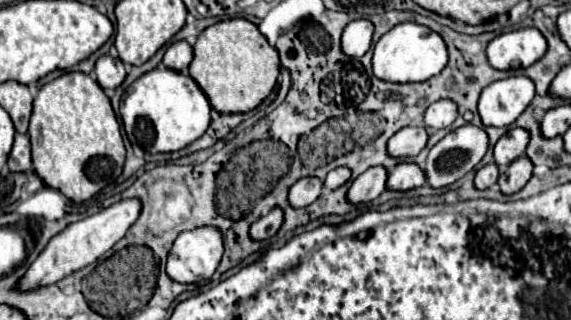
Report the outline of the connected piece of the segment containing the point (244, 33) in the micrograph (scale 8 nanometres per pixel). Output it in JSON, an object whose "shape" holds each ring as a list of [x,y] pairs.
{"shape":[[[243,18],[223,20],[203,30],[193,46],[193,62],[189,76],[209,98],[209,104],[219,114],[251,112],[275,88],[279,76],[279,54],[269,46],[267,38],[255,24]]]}

